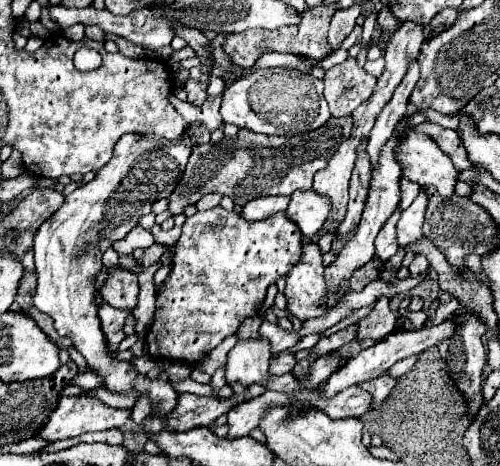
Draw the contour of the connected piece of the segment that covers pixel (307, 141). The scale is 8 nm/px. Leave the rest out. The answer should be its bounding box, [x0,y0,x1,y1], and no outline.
[169,117,351,215]

